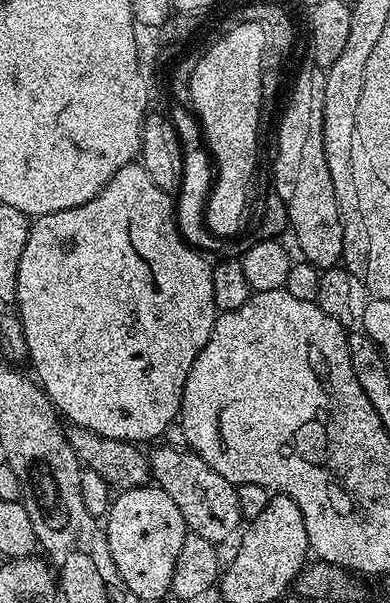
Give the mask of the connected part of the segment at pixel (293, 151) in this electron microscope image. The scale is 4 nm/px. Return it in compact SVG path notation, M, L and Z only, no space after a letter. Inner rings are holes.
M311 63L305 65L288 93L288 102L280 117L280 130L276 133L274 191L286 203L290 233L296 236L299 256L323 271L341 264L344 255L342 223L338 199L334 199L334 182L330 180L330 167L326 167L324 154L322 95L326 91L325 70Z

